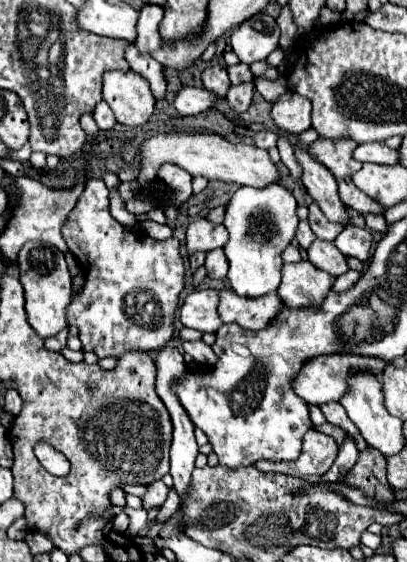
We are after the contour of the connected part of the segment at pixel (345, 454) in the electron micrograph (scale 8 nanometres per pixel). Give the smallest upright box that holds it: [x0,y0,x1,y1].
[323,435,359,481]

